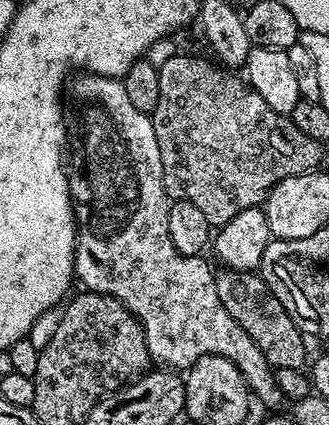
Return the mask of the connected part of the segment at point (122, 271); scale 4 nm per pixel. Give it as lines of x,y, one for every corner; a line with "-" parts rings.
84,73
70,85
76,109
84,120
84,154
68,173
68,190
72,193
75,208
88,209
78,221
76,230
76,254
74,277
89,293
110,295
124,304
140,320
144,338
148,344
149,358
161,361
161,366
176,371
187,371
199,357
222,355
230,359
244,374
249,390
264,405
276,405
280,401
280,385
273,365
266,359
242,331
242,327
222,307
216,290
216,273
203,260
203,256
187,257
174,247
168,230
168,206
170,198
164,190
162,155
158,151
158,139
149,114
138,111
126,95
123,80
115,77
100,77
96,73

